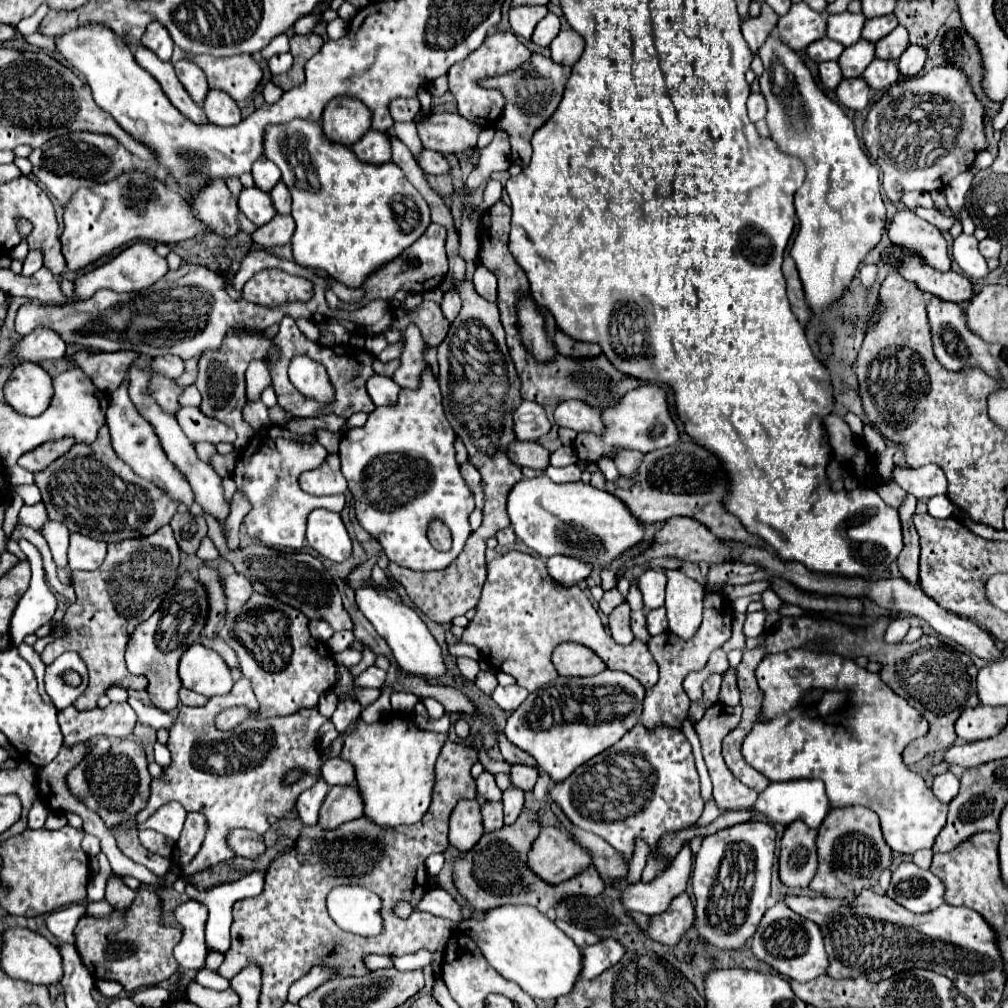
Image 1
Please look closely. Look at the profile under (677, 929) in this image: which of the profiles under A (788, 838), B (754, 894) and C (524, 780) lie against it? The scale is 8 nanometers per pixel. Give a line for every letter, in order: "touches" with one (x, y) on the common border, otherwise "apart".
A: apart
B: touches (694, 914)
C: apart

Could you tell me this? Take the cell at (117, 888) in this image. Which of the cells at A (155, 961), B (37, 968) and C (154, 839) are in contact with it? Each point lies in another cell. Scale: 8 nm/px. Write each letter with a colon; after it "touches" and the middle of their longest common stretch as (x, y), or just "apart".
A: touches (129, 905)
B: apart
C: apart

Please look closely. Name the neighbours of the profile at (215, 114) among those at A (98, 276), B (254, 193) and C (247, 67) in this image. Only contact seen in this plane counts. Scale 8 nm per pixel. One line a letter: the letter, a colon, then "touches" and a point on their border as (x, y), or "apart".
A: apart
B: apart
C: touches (226, 93)

